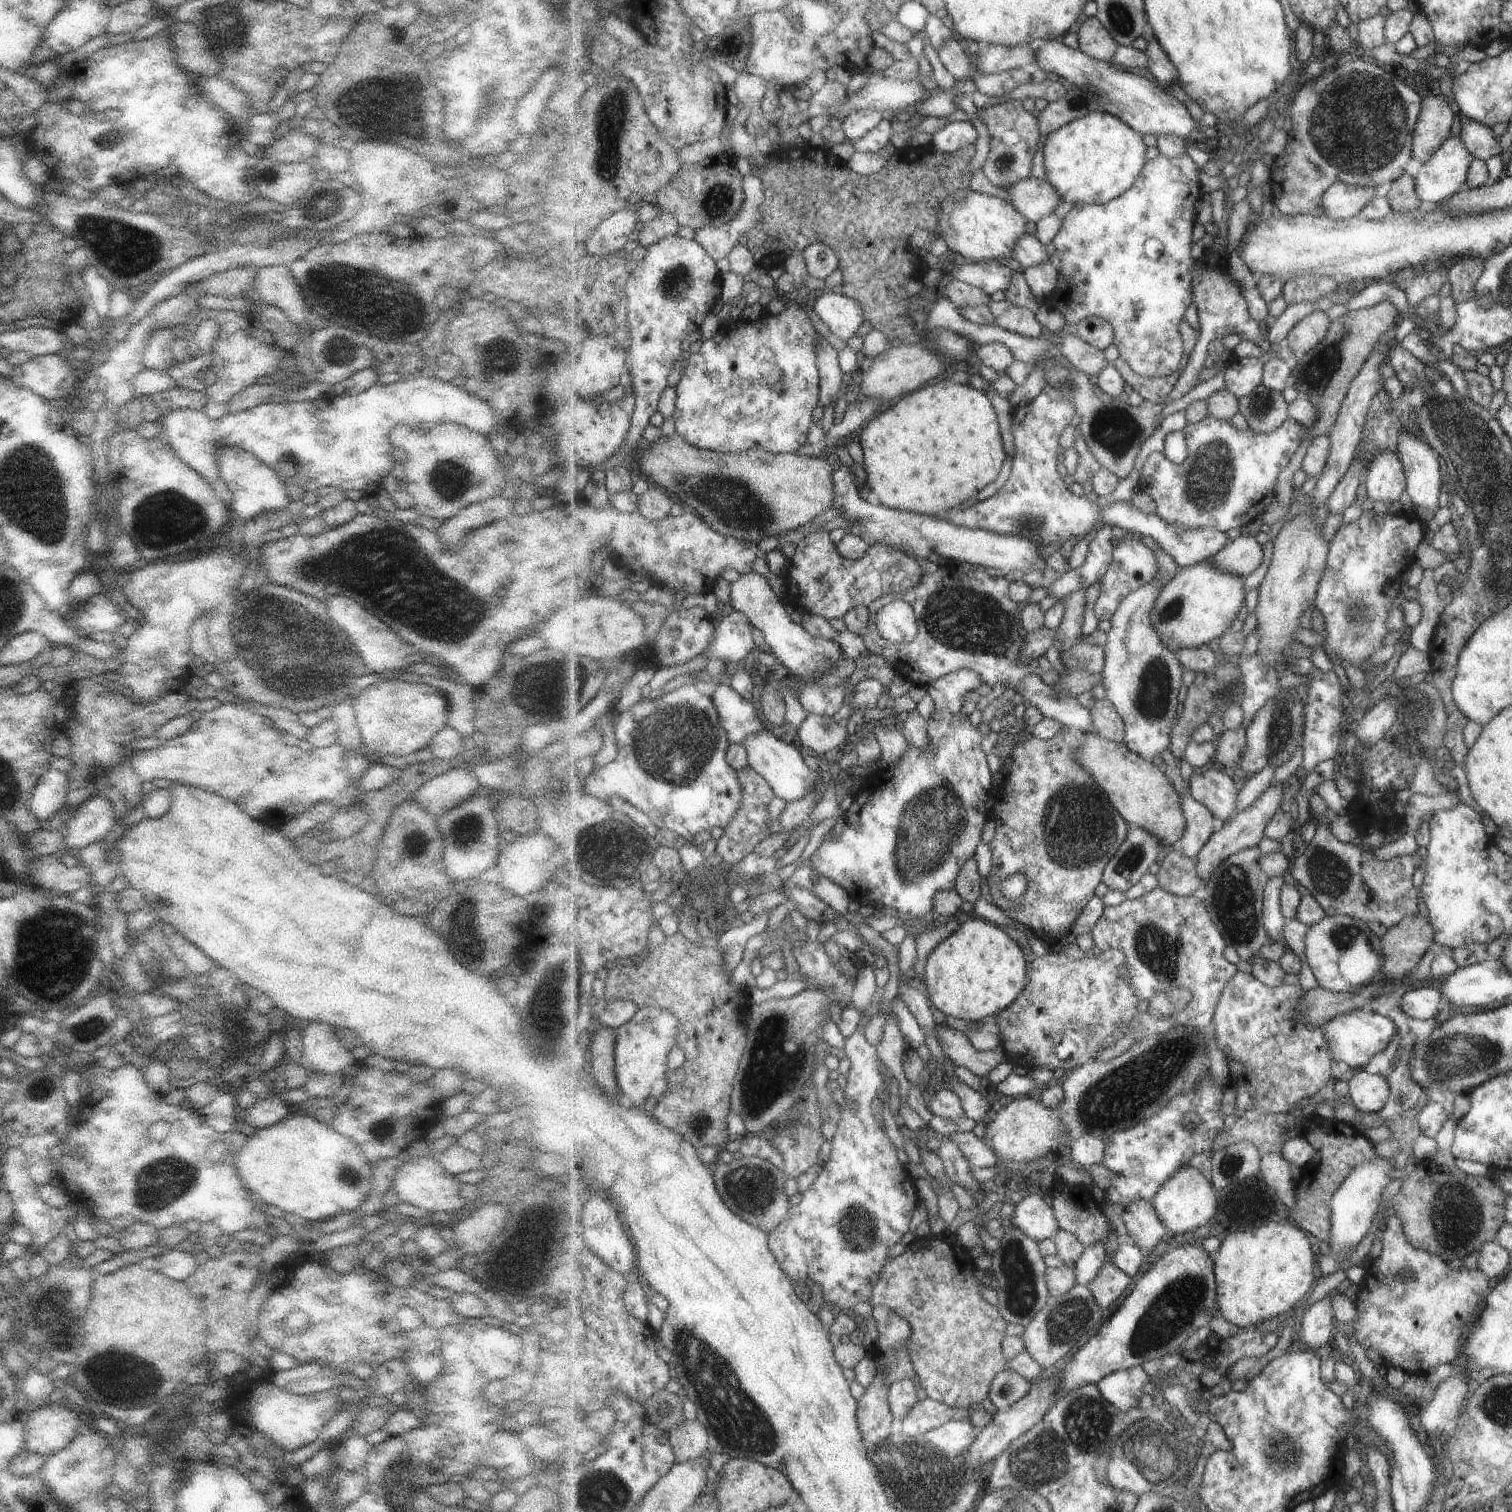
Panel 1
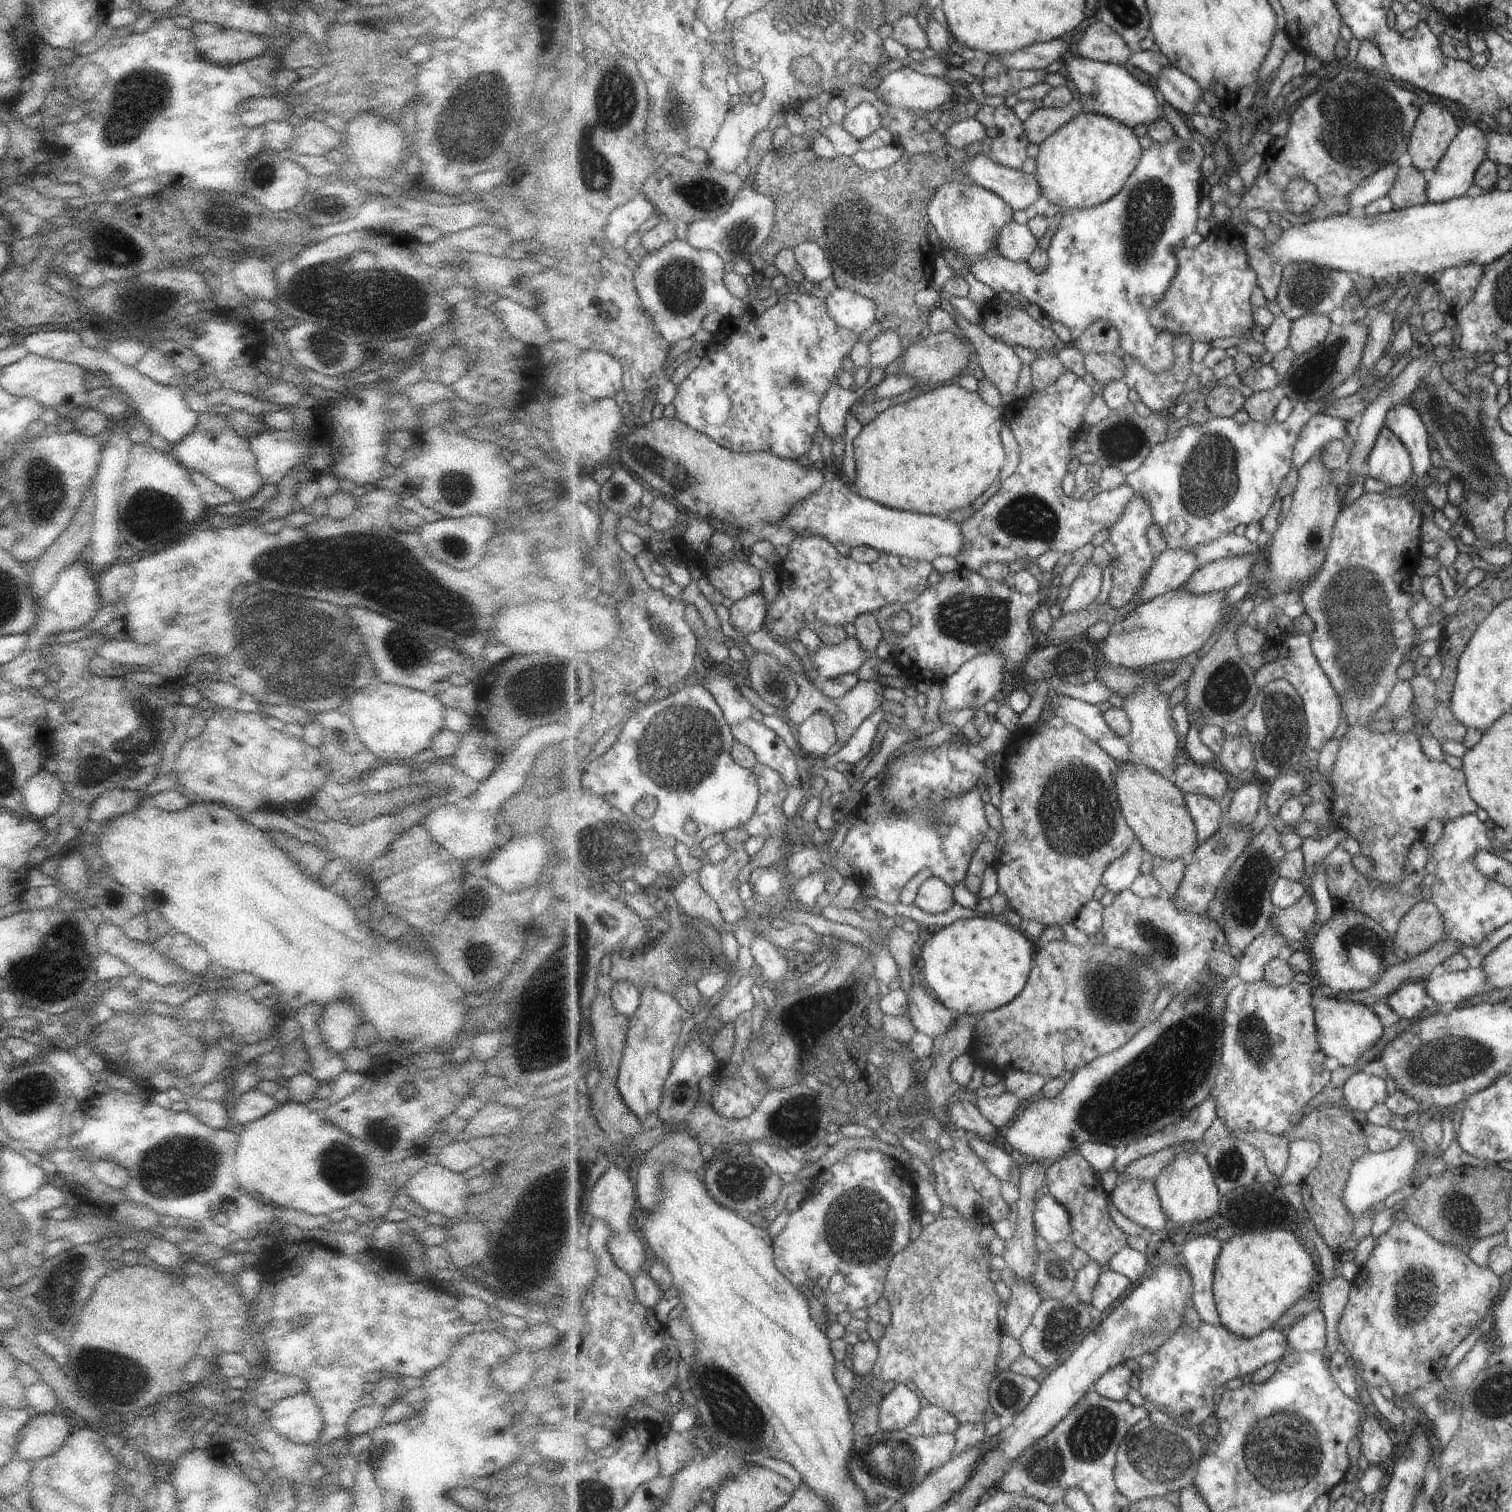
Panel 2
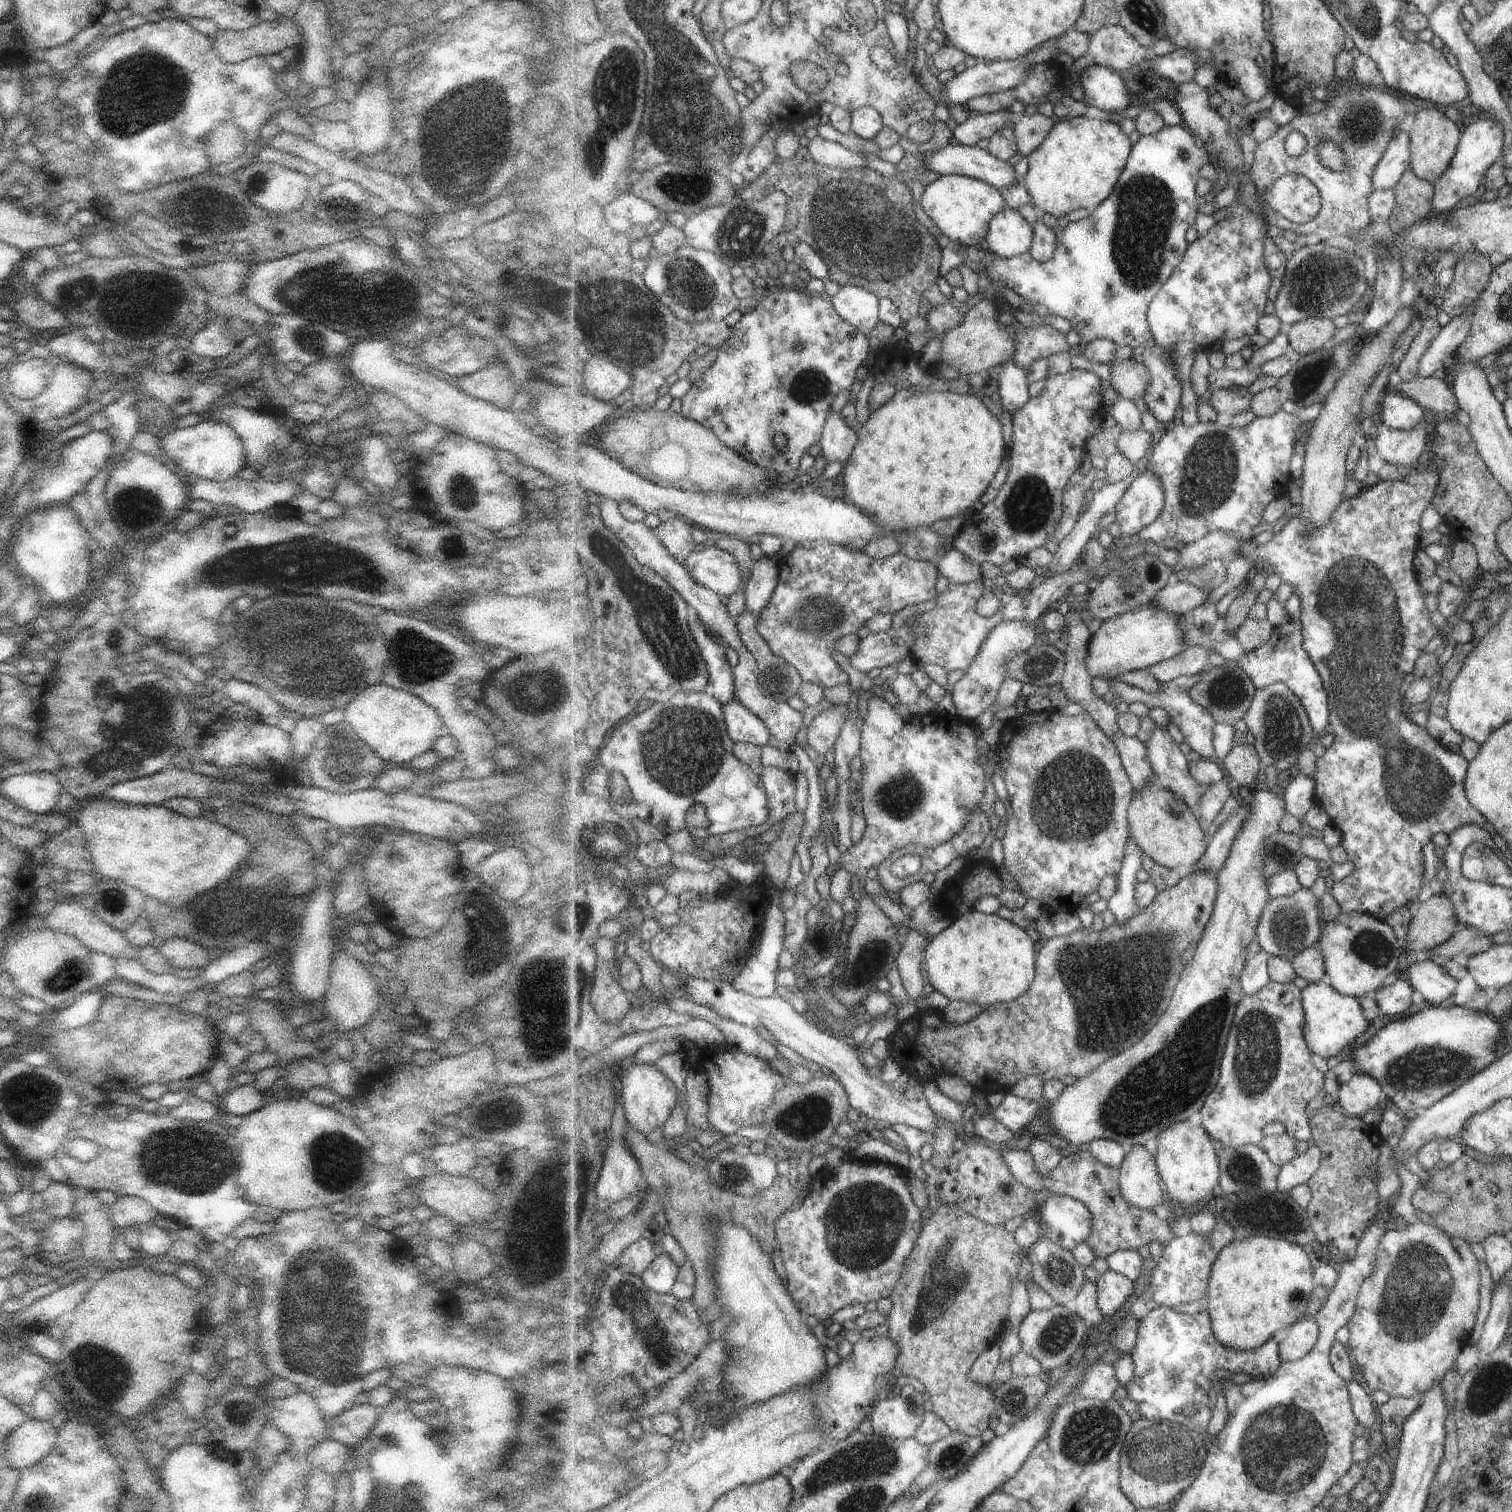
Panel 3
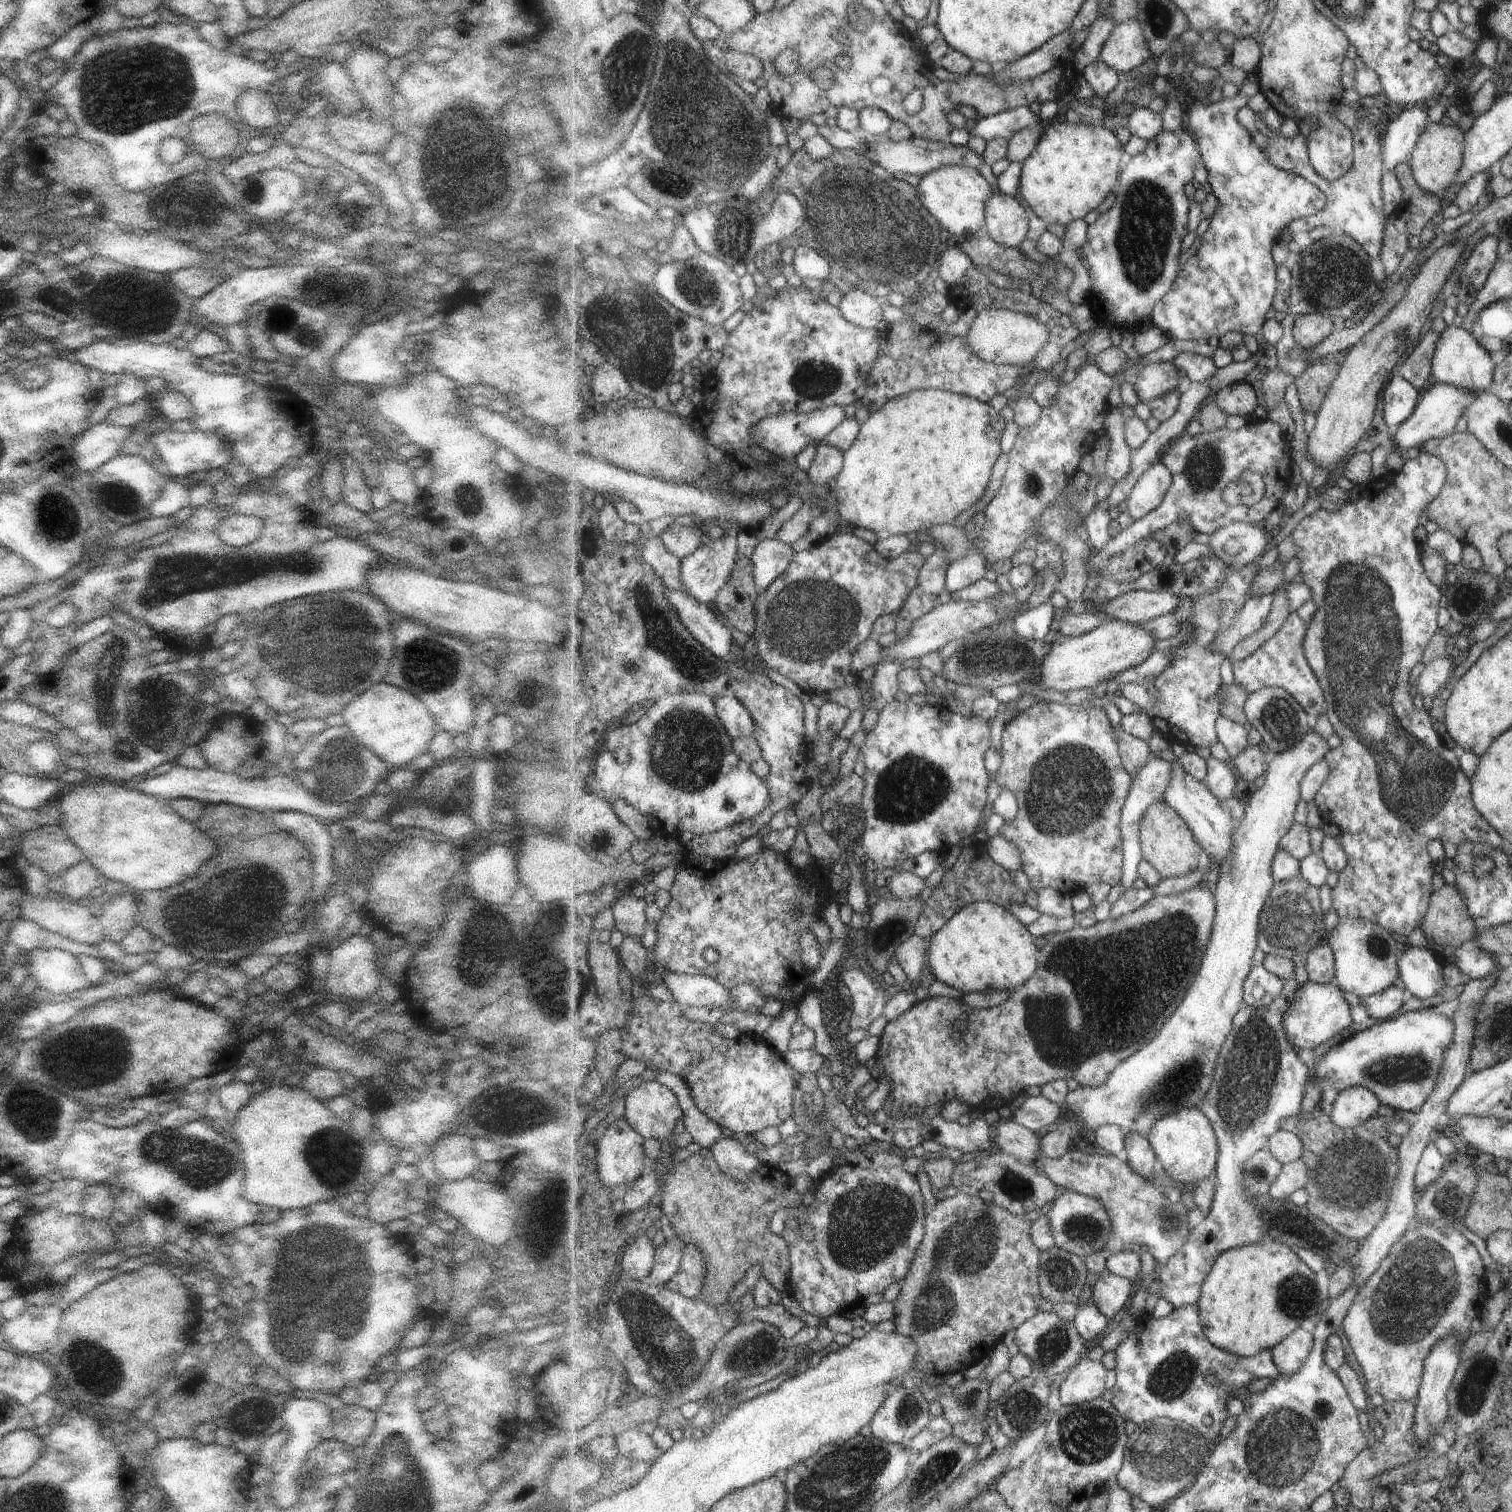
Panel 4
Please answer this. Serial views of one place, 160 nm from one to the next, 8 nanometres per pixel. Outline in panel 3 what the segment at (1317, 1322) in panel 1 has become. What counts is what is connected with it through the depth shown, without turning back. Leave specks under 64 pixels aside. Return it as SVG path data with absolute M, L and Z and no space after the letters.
M1305 1316L1290 1327L1288 1335L1280 1342L1280 1358L1285 1362L1298 1361L1313 1350L1320 1338L1316 1317Z

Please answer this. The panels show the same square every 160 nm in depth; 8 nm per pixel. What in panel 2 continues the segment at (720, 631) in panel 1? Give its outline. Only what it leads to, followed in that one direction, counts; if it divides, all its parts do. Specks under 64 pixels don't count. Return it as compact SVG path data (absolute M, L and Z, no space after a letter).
M760 589L733 602L729 609L729 622L737 632L752 633L763 630L769 609L769 602Z

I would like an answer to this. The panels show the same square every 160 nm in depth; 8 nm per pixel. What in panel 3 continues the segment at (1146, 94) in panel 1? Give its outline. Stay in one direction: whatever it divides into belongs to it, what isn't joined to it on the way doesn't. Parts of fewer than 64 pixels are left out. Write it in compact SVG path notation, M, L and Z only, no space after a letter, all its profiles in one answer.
M1105 65L1088 66L1079 77L1083 102L1109 113L1121 112L1129 106L1129 92L1121 74Z

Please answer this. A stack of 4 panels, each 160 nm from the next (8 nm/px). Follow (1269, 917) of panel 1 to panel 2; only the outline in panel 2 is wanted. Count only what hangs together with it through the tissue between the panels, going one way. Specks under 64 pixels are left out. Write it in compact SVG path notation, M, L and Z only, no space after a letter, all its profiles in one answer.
M1271 918L1271 924L1265 929L1265 932L1261 936L1258 936L1243 952L1243 955L1239 961L1237 961L1237 975L1239 976L1241 982L1243 983L1254 983L1259 982L1264 979L1264 974L1267 968L1267 964L1271 962L1274 958L1277 958L1279 956L1279 952L1283 950L1283 946L1288 944L1288 940L1286 937L1281 935L1272 924L1272 918Z

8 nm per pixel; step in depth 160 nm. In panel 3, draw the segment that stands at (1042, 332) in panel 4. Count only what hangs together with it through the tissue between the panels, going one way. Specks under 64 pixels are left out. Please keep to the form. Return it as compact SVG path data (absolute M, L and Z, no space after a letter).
M980 300L973 308L969 310L965 310L965 316L963 319L963 322L959 324L959 326L953 326L950 331L947 331L945 335L943 335L942 339L942 349L940 353L940 359L939 362L944 362L948 366L952 366L957 370L959 374L965 373L966 375L969 374L975 374L977 372L978 374L985 375L987 372L991 371L992 368L995 368L996 366L999 366L1000 364L1003 364L1005 361L1011 361L1013 360L1015 353L1016 353L1016 330L1013 327L1005 326L999 319L997 314L997 308L995 308L994 300Z

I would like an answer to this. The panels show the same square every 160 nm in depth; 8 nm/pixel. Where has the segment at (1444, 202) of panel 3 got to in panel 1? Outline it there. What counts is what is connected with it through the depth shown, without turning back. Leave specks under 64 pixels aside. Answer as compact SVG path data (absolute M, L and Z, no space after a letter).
M1459 133L1445 141L1416 174L1416 189L1420 199L1443 204L1463 190L1473 159Z

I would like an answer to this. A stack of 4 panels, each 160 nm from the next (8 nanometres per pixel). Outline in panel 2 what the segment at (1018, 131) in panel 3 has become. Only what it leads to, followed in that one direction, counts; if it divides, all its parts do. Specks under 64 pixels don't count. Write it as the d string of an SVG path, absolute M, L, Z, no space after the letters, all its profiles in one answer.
M1074 98L1069 106L1062 109L1045 106L1035 109L1023 121L1025 134L1030 143L1039 146L1080 112L1083 112L1083 106L1077 98Z

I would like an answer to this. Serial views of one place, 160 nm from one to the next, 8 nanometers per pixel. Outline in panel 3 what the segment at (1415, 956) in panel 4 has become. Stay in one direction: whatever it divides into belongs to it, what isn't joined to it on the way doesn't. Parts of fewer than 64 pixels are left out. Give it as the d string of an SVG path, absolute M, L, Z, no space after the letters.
M1433 960L1415 961L1414 963L1404 965L1405 976L1411 981L1414 990L1422 994L1424 1000L1431 1002L1433 1005L1443 1002L1445 998L1453 996L1455 988L1457 988L1457 979L1448 973L1445 966L1438 966Z

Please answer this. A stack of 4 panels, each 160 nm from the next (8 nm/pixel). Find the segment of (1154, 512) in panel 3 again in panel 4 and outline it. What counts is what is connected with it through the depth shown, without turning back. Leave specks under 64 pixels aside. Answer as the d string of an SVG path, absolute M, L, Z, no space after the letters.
M1163 462L1151 466L1141 476L1127 498L1127 512L1133 520L1141 520L1153 510L1157 510L1167 497L1171 484L1173 484L1173 474Z

